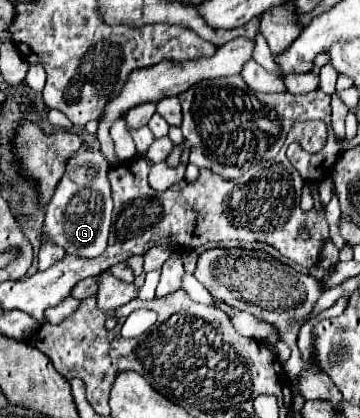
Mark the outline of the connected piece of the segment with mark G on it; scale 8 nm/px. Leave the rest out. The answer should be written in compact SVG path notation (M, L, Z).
M83 150L77 152L65 168L63 178L59 180L55 194L47 204L47 214L43 222L43 232L51 234L53 242L63 246L69 254L95 258L107 248L109 224L111 224L111 184L107 178L109 164L101 152Z

